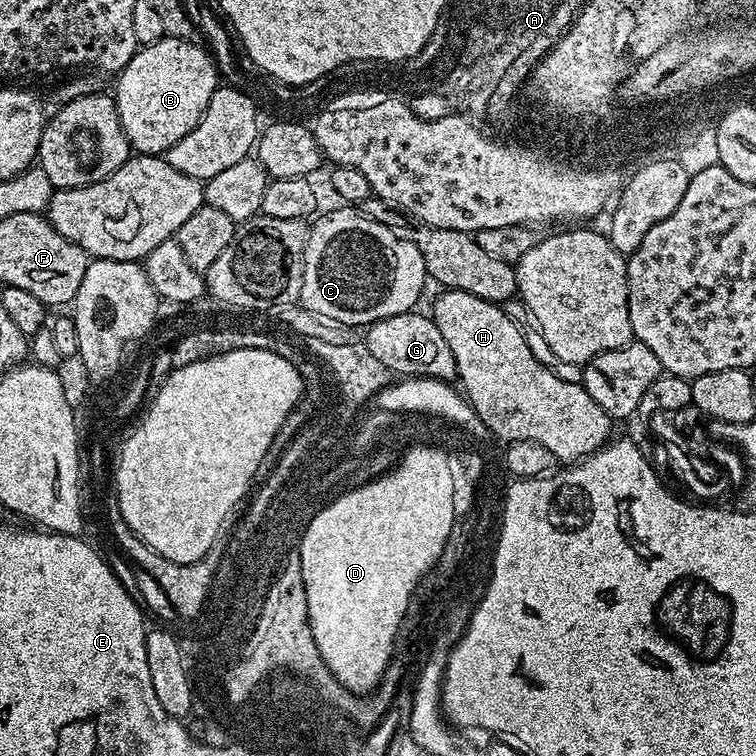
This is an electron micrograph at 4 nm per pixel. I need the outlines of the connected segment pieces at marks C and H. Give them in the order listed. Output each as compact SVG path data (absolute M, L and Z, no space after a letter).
M339 206L333 212L328 212L315 225L314 223L308 230L308 241L306 242L306 250L304 251L304 273L302 274L302 290L300 291L299 303L306 310L310 310L313 316L325 316L326 318L334 318L339 324L351 324L353 326L367 326L378 322L382 318L390 318L394 314L402 314L403 312L413 311L417 307L416 304L420 300L420 291L424 288L424 280L426 281L426 273L424 263L422 262L422 254L418 250L418 246L407 235L399 236L396 228L387 228L382 226L382 222L371 220L369 216L365 216L363 212L352 206Z
M444 290L439 294L441 296L430 309L430 315L438 330L442 330L442 338L450 342L450 350L454 350L458 380L464 383L463 391L468 403L479 411L482 422L493 437L496 435L503 442L542 442L542 446L546 446L546 450L550 450L560 462L579 462L609 443L613 435L613 417L608 416L594 398L590 398L583 384L562 382L549 365L538 362L524 337L525 329L519 328L500 309L503 307L499 303L483 300L469 292Z

